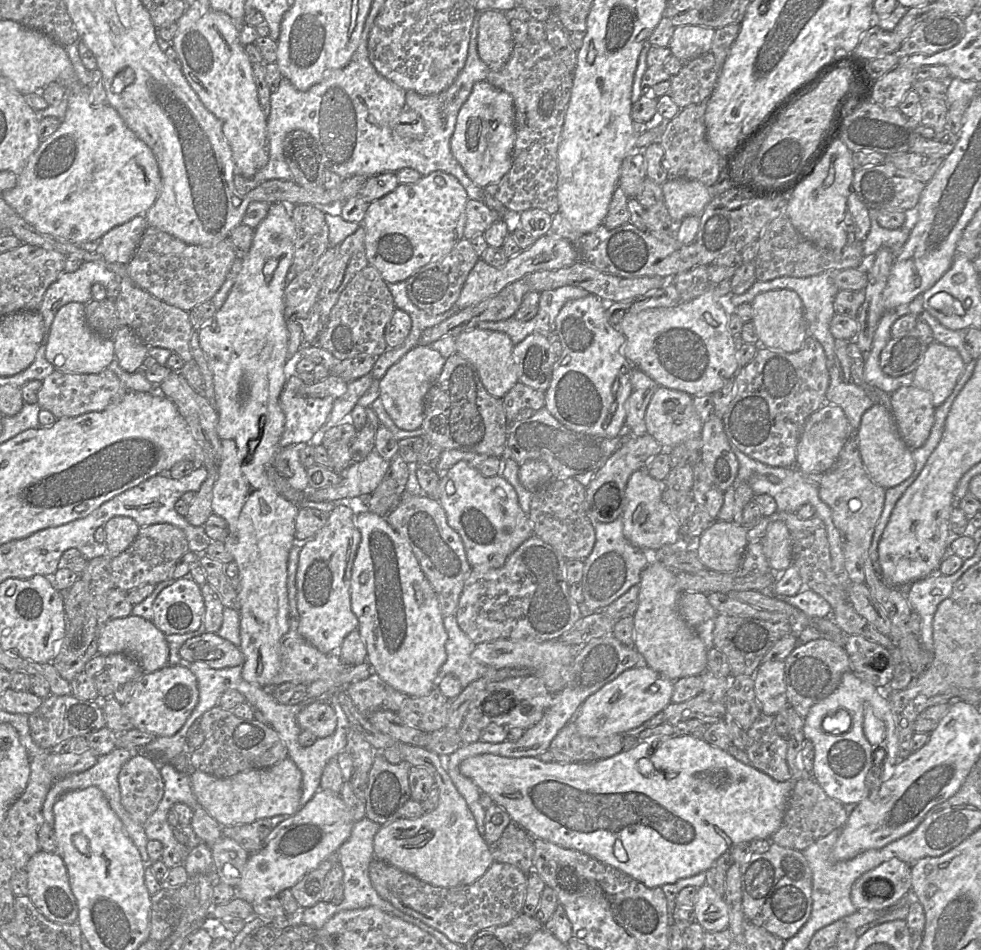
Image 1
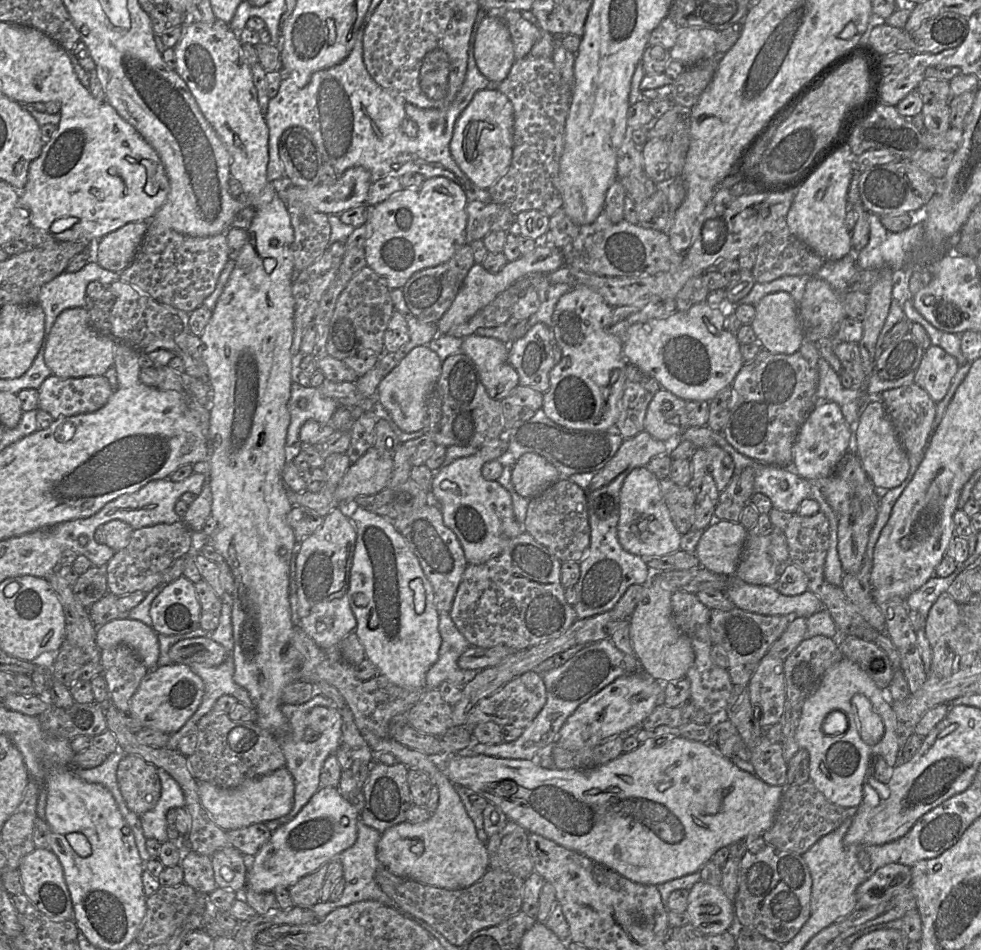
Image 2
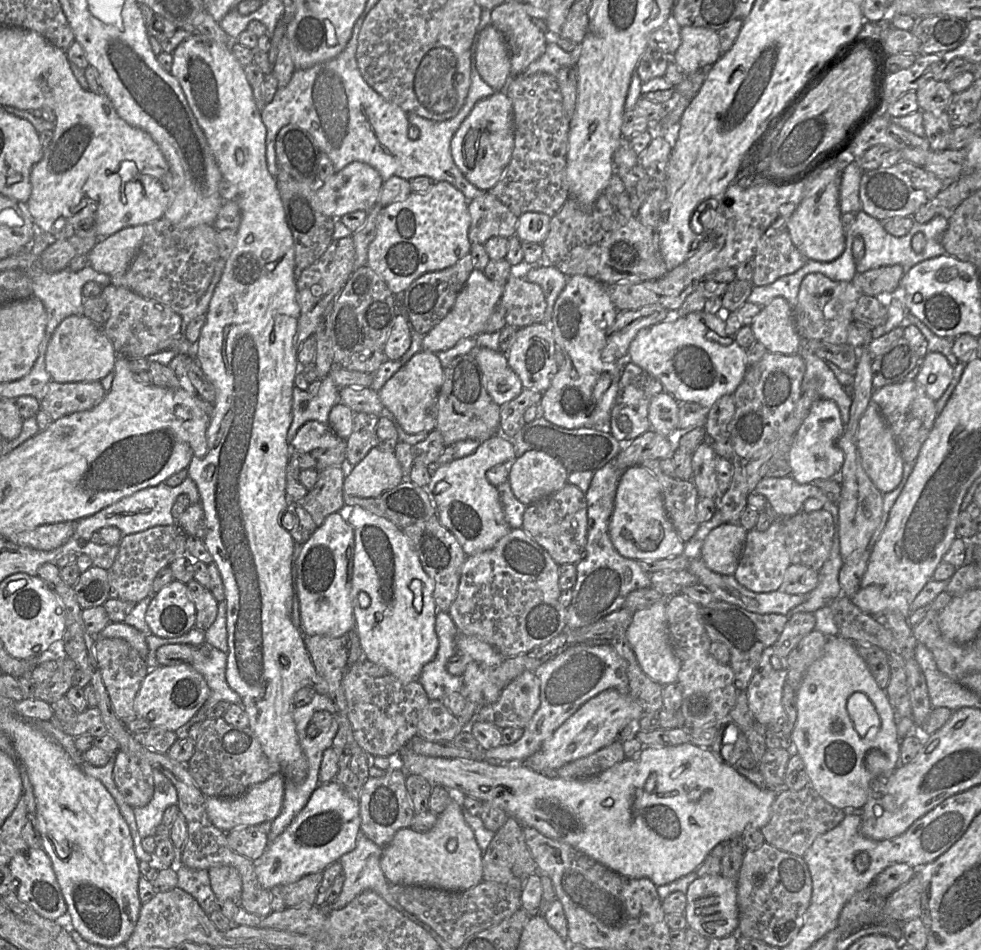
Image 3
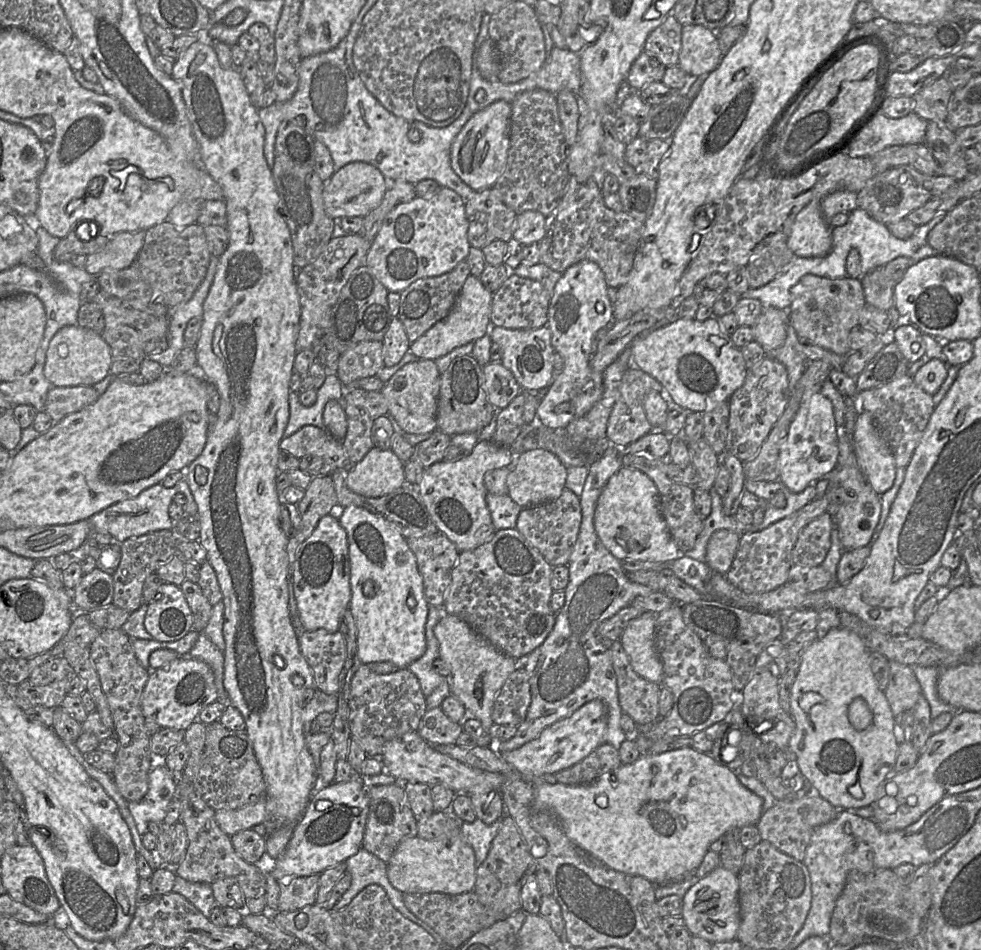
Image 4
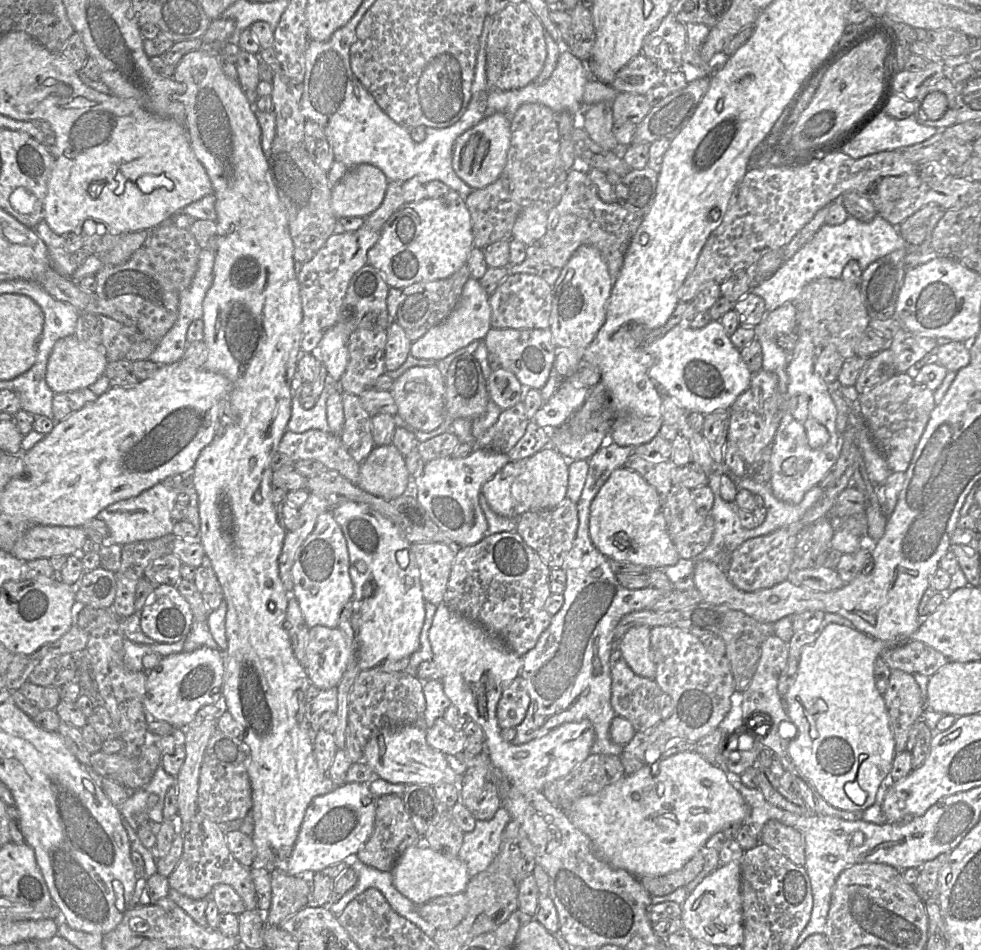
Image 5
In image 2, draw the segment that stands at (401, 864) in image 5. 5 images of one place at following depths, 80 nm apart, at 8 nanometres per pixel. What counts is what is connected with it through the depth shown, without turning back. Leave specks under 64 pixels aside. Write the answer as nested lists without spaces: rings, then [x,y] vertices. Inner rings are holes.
[[[363,733],[363,738],[374,753],[390,753],[408,769],[426,773],[439,792],[438,806],[427,821],[417,824],[404,821],[381,833],[377,844],[380,865],[396,876],[447,890],[467,888],[480,880],[489,869],[487,844],[478,839],[454,784],[443,771],[440,761],[445,759],[430,758],[392,738],[380,738],[373,733]]]

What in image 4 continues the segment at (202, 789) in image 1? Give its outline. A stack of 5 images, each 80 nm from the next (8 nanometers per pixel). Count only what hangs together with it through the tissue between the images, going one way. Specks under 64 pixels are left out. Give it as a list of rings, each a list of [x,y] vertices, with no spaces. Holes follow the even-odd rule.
[[[265,797],[240,809],[217,810],[214,817],[221,830],[228,836],[250,829],[257,824],[264,823],[267,819]]]

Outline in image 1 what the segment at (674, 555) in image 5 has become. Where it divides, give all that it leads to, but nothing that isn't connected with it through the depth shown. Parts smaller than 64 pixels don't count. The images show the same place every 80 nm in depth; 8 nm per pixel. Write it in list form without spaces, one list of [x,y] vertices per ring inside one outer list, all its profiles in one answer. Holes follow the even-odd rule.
[[[645,469],[635,471],[629,478],[626,489],[626,505],[622,513],[623,534],[635,547],[658,551],[664,546],[677,544],[682,535],[677,519],[663,501],[664,482],[651,477]]]

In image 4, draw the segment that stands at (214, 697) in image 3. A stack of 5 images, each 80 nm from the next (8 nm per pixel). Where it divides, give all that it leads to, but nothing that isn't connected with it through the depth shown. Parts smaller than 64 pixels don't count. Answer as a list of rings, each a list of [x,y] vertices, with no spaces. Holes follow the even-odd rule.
[[[199,632],[197,641],[189,651],[188,655],[206,663],[214,675],[214,682],[217,689],[218,700],[228,703],[227,693],[224,688],[224,653],[206,636]]]

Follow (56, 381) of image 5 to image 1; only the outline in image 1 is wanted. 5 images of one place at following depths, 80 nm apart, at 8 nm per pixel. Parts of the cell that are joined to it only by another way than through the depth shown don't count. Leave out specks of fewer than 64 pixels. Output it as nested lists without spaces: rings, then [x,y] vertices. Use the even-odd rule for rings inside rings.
[[[71,302],[56,314],[51,325],[45,357],[55,370],[64,373],[97,374],[115,359],[114,341],[90,329],[85,317],[85,304]]]

